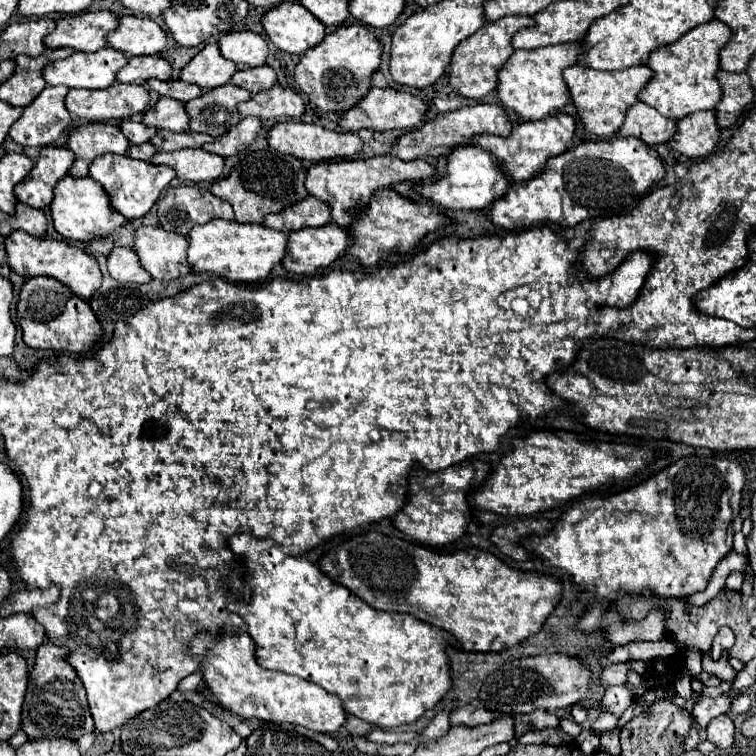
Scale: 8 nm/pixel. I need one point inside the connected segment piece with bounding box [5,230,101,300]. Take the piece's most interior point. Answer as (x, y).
(29, 256)

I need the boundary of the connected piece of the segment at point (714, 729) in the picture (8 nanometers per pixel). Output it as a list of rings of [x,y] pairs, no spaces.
[[[719,714],[707,726],[707,740],[713,742],[717,748],[729,748],[733,744],[735,726],[727,714]]]

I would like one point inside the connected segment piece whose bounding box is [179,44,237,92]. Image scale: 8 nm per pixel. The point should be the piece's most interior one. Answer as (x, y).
(207, 68)

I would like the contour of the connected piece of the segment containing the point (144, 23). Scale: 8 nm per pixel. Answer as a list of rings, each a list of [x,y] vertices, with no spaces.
[[[121,16],[119,26],[105,40],[125,56],[159,54],[167,46],[167,34],[153,20],[137,16]]]

